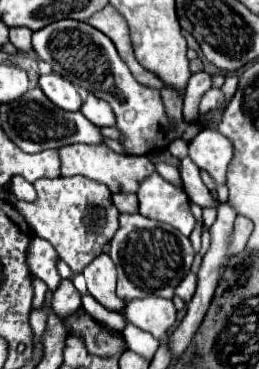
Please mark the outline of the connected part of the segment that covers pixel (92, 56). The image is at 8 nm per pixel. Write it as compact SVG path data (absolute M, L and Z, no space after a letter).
M62 20L62 22L48 24L46 28L34 32L32 48L36 50L40 60L48 62L56 74L70 80L74 86L80 86L80 88L86 88L88 92L92 92L94 82L96 82L96 96L106 100L114 110L116 128L122 136L120 144L126 150L126 154L142 156L142 154L166 150L168 144L176 138L190 144L200 130L208 128L208 124L204 122L206 114L214 112L214 110L224 112L228 106L224 92L220 88L210 88L198 104L196 120L202 120L202 124L196 120L186 120L186 118L182 118L182 122L178 122L178 124L172 124L170 118L166 116L166 110L164 110L164 104L160 98L160 90L140 84L132 76L128 66L122 62L122 58L118 56L112 40L86 22Z

